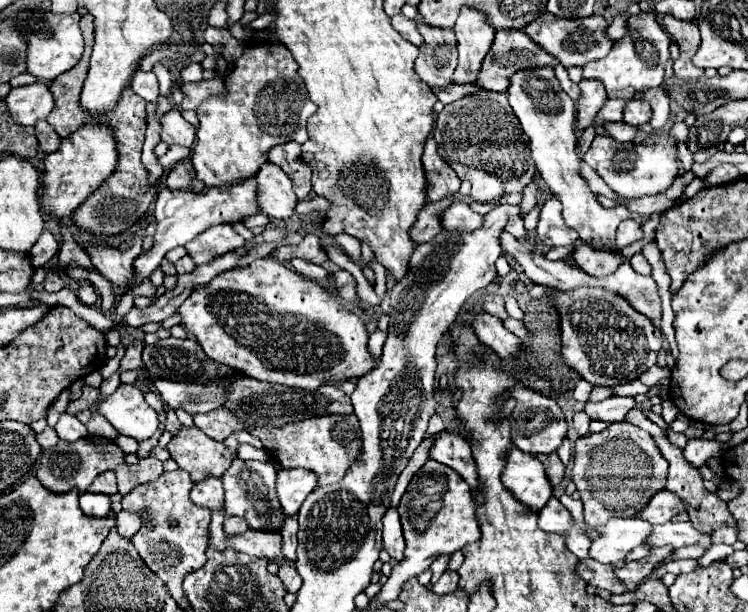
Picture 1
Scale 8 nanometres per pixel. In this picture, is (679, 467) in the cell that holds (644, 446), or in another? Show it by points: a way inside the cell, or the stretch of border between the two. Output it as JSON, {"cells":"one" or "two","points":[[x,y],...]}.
{"cells":"two","points":[[624,421],[650,433],[660,453],[668,461],[669,469],[665,488]]}

